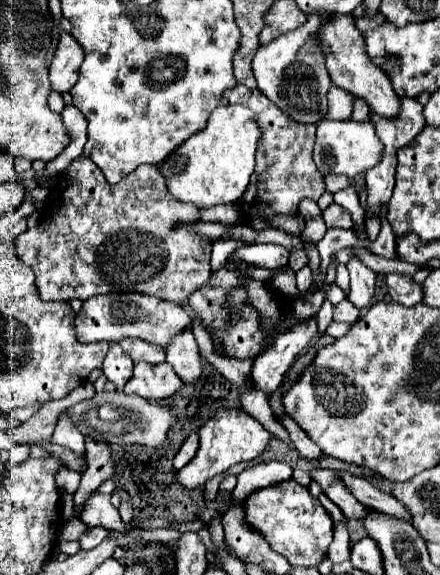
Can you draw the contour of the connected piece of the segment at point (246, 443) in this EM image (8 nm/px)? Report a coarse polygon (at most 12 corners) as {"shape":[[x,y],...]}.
{"shape":[[240,409],[198,429],[200,449],[176,475],[186,491],[256,459],[272,435]]}

